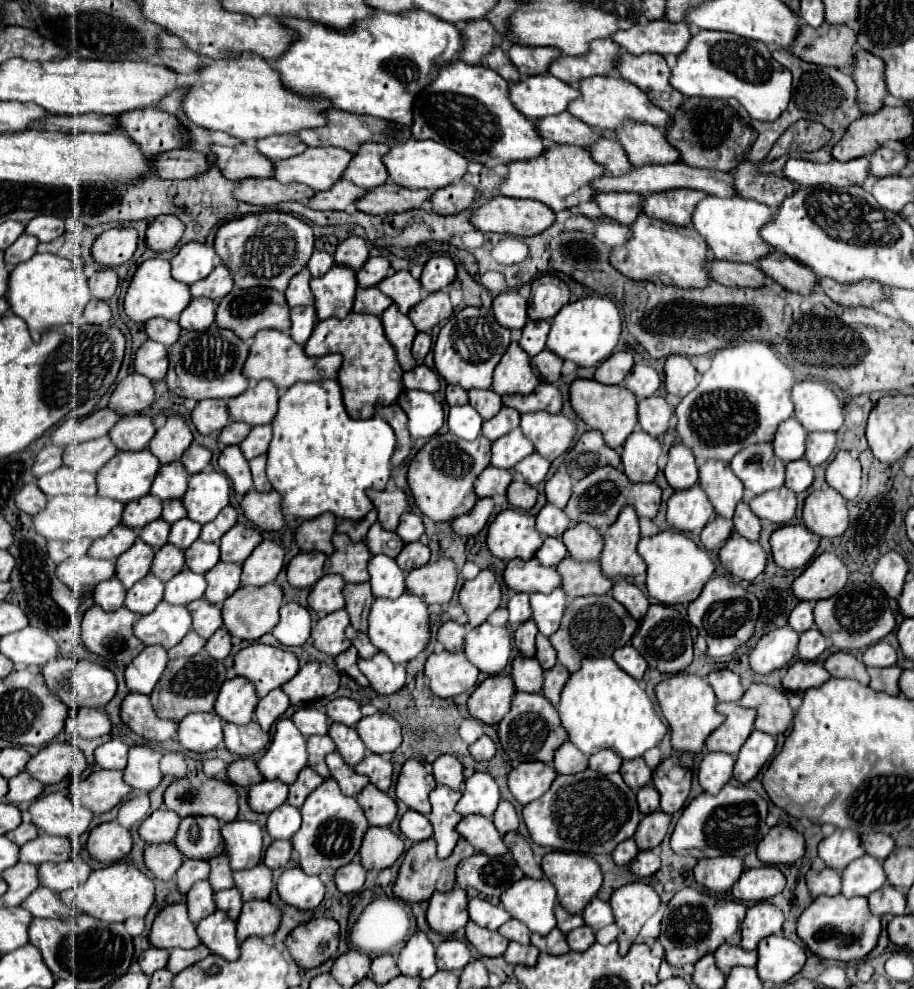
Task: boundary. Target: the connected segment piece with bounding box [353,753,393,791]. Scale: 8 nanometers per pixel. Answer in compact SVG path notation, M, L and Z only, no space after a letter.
M369 753L369 755L367 755L361 763L357 763L353 769L355 769L357 773L369 777L369 781L371 781L377 789L381 789L381 791L387 791L387 789L391 787L393 767L391 767L391 763L389 763L385 757L377 755L377 753Z

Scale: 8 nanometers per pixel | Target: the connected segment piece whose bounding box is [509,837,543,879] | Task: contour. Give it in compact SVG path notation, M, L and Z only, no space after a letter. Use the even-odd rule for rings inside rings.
M515 837L515 841L509 845L509 851L511 851L513 859L517 861L519 869L525 873L525 877L531 877L531 879L541 879L543 877L543 871L541 871L539 863L535 863L533 851L523 837Z

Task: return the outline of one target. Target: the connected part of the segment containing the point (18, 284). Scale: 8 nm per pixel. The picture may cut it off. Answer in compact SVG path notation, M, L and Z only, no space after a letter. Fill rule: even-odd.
M35 253L29 261L13 267L5 299L9 301L11 311L27 323L33 341L37 341L45 329L61 327L71 323L75 317L81 317L91 293L81 263L71 263L53 253Z

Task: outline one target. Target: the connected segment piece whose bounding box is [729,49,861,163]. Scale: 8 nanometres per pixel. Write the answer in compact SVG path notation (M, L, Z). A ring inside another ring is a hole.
M779 49L779 51L773 51L773 57L791 69L793 73L793 97L791 97L791 103L787 107L787 111L777 119L777 121L771 121L771 123L765 123L765 121L755 121L749 117L749 113L745 113L745 109L741 109L741 103L739 101L733 101L729 99L729 105L749 123L757 129L759 137L757 141L753 143L751 147L751 153L749 153L749 161L757 163L757 161L763 161L767 157L767 153L771 151L773 143L781 137L781 133L793 125L795 121L799 119L807 119L809 117L809 109L811 109L811 119L813 121L819 121L823 123L825 127L833 129L833 145L843 137L843 133L849 129L849 125L861 117L861 111L859 111L859 105L857 105L857 87L855 87L855 81L851 75L845 75L841 73L839 69L835 67L821 67L821 65L815 65L815 63L807 63L807 61L801 61L797 55L793 57L793 53L789 49Z

